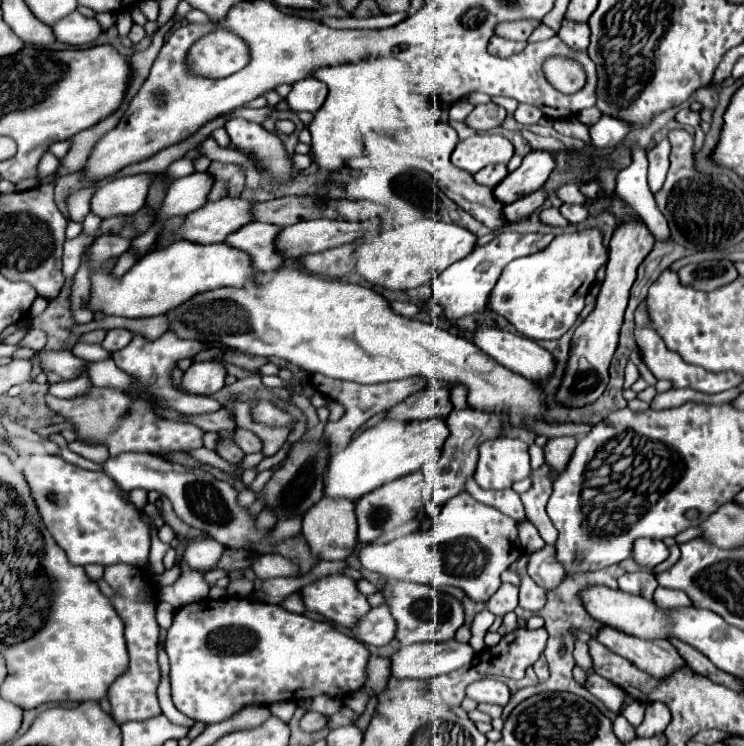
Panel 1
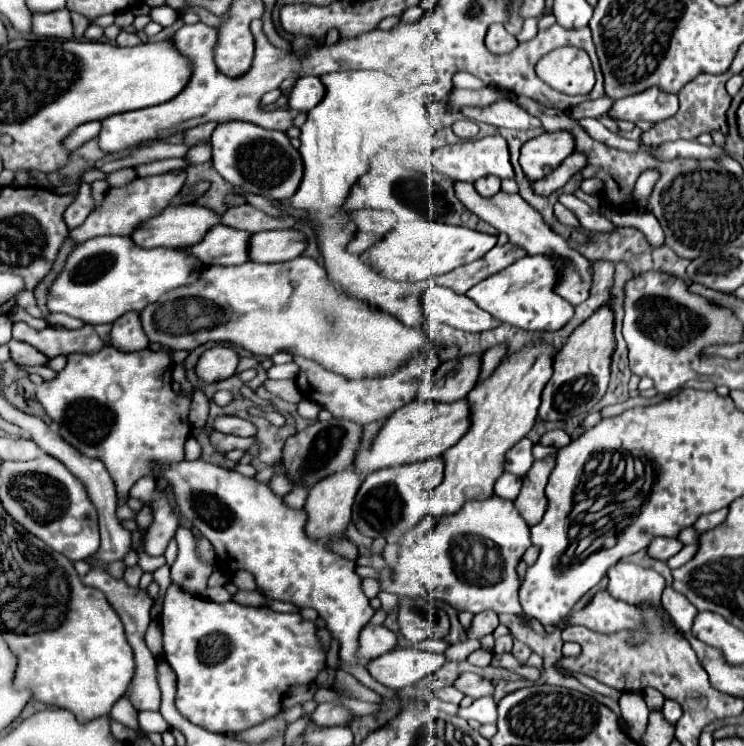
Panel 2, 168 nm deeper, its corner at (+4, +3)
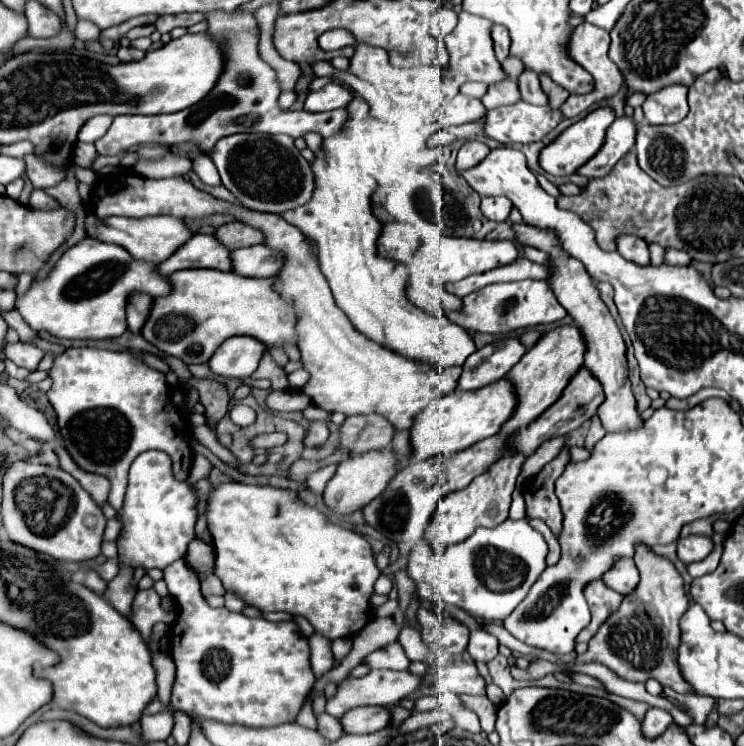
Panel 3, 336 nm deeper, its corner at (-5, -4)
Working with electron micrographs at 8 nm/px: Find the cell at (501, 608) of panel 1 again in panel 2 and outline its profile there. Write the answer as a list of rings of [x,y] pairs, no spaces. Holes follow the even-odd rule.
[[[486,610],[486,612],[480,612],[472,618],[470,626],[466,628],[466,636],[470,640],[482,640],[484,636],[492,634],[496,630],[496,626],[498,626],[498,616],[494,612]]]

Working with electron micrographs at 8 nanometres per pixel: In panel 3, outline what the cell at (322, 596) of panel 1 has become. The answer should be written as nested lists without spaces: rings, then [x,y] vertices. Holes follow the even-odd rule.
[[[235,481],[221,483],[211,489],[207,499],[207,527],[215,543],[215,575],[223,581],[223,587],[239,595],[245,605],[253,605],[259,611],[303,615],[311,621],[315,631],[327,639],[353,637],[367,625],[369,597],[381,575],[375,567],[371,545],[361,535],[329,523],[323,513],[305,505],[295,491]]]

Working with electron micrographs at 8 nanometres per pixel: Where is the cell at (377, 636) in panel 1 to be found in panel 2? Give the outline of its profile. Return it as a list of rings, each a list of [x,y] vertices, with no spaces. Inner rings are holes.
[[[364,626],[360,632],[360,660],[374,660],[396,648],[396,634],[386,626]]]

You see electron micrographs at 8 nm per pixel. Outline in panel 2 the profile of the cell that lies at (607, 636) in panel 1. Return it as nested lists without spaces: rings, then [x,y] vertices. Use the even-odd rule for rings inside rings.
[[[600,590],[590,598],[590,604],[586,604],[584,610],[578,610],[568,618],[566,626],[586,626],[610,634],[624,628],[640,628],[642,614],[636,606],[616,600],[606,590]]]

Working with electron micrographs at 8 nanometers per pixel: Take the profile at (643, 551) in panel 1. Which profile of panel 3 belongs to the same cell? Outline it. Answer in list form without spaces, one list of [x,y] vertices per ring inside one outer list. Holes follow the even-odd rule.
[[[691,535],[687,539],[679,539],[677,541],[677,557],[689,565],[695,561],[705,559],[713,549],[713,541],[709,537],[699,537],[699,535]]]

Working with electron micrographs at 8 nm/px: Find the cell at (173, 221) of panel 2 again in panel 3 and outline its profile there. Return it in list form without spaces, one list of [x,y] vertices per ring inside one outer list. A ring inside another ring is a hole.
[[[87,215],[87,235],[97,237],[99,241],[109,241],[125,247],[133,257],[145,259],[151,263],[163,263],[167,261],[179,247],[185,245],[187,239],[191,239],[191,229],[185,225],[183,219],[173,215],[161,215],[161,217],[149,217],[149,219],[125,219],[125,217],[109,217],[103,223],[95,223],[95,215]]]

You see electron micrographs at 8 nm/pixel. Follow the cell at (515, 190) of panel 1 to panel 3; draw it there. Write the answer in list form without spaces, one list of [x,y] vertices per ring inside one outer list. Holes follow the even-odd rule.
[[[597,109],[591,111],[585,119],[577,121],[575,125],[571,125],[569,129],[565,129],[555,141],[551,141],[541,153],[539,153],[539,165],[545,173],[555,175],[555,177],[565,177],[565,175],[573,175],[583,163],[587,163],[603,145],[605,139],[605,131],[607,127],[615,121],[615,115],[611,109]]]

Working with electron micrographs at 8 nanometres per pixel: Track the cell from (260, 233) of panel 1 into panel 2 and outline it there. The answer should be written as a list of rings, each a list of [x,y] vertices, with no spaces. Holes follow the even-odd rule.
[[[216,224],[200,242],[182,250],[202,264],[236,266],[248,262],[248,238],[248,232],[236,232],[236,228]]]

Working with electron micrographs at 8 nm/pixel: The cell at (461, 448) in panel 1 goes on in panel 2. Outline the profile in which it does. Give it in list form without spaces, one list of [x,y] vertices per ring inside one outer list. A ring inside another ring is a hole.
[[[530,342],[510,354],[490,376],[480,380],[468,394],[472,402],[472,428],[452,448],[444,452],[444,482],[430,494],[430,514],[440,520],[456,514],[468,500],[486,500],[494,494],[496,480],[504,474],[504,456],[534,426],[540,396],[552,378],[556,348],[546,342]]]

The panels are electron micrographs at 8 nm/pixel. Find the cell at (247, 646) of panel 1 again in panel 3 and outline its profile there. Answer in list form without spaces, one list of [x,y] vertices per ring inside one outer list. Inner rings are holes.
[[[183,559],[167,567],[165,583],[169,595],[175,599],[177,611],[181,611],[181,615],[177,615],[177,621],[169,629],[169,653],[177,667],[171,705],[197,719],[213,719],[227,725],[243,725],[255,729],[295,721],[299,707],[303,705],[307,693],[315,683],[309,661],[309,643],[307,637],[301,635],[299,627],[293,621],[271,623],[263,617],[245,617],[243,613],[233,613],[227,607],[209,607],[205,597],[201,595],[197,575],[193,575],[193,571],[185,567]]]

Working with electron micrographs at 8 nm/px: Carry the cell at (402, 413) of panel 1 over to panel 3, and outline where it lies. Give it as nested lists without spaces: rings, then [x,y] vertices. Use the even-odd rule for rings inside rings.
[[[505,337],[477,349],[463,363],[455,391],[475,391],[503,379],[503,375],[521,359],[523,353],[525,347],[515,337]]]

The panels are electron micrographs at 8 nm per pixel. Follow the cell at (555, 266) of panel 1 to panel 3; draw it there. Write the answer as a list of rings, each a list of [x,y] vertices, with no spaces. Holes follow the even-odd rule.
[[[523,279],[513,283],[493,283],[463,297],[465,315],[449,315],[451,321],[459,323],[463,329],[473,329],[481,333],[511,333],[517,329],[531,329],[539,325],[551,325],[567,317],[567,311],[559,305],[551,289],[541,279]]]

